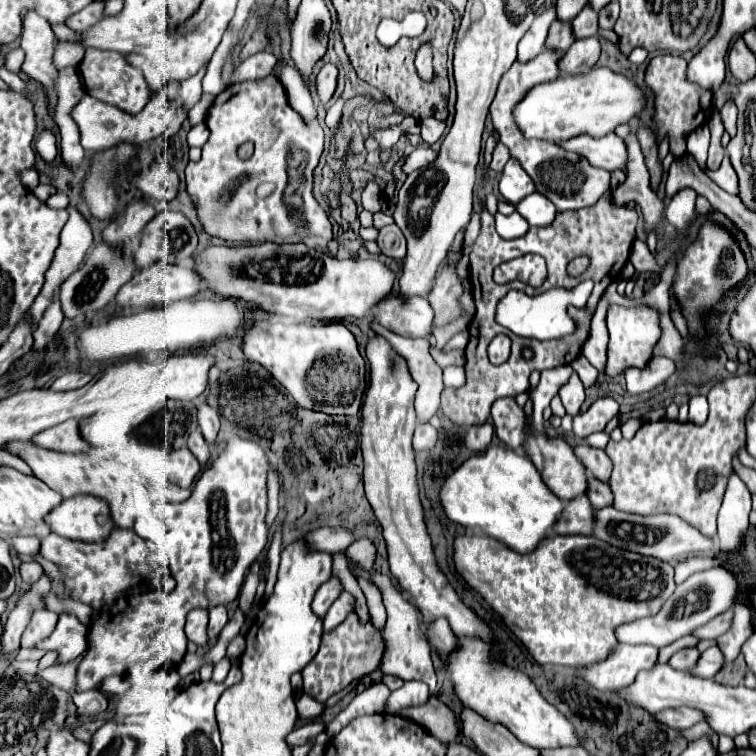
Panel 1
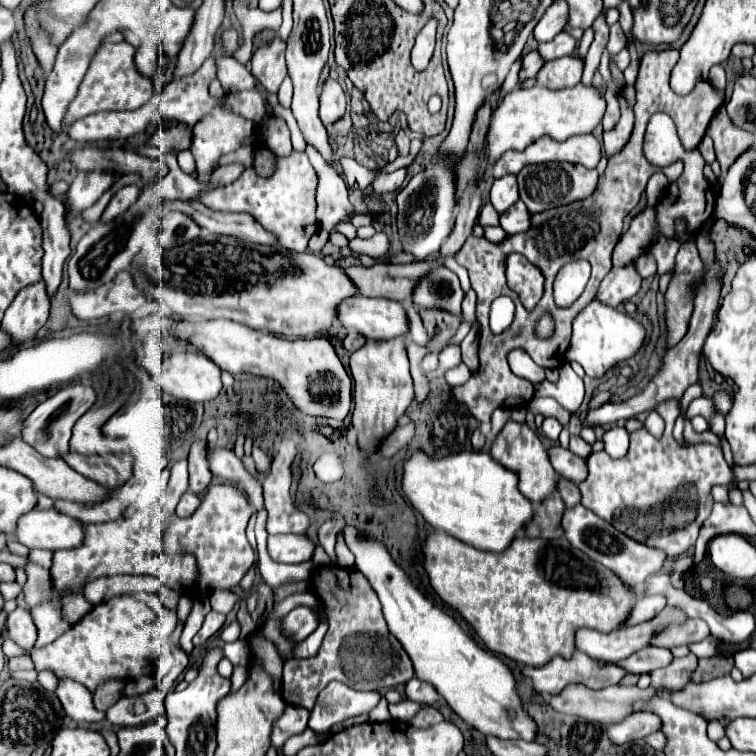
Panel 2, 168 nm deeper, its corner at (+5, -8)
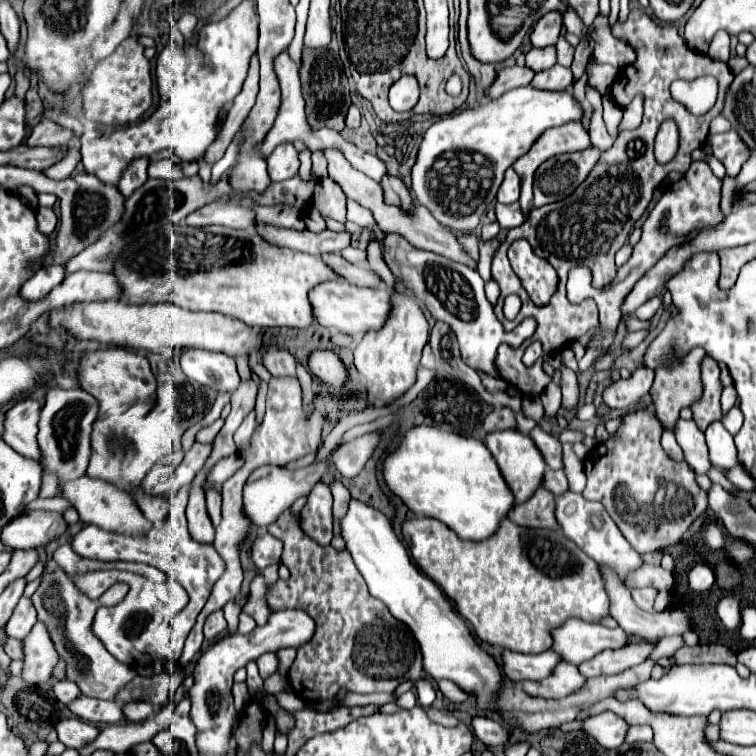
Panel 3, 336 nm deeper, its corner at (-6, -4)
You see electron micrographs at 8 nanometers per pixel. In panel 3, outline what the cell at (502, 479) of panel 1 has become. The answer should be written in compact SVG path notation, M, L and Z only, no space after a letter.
M429 425L407 431L395 453L385 459L383 479L417 517L439 519L469 541L483 541L495 535L515 505L515 495L483 441Z

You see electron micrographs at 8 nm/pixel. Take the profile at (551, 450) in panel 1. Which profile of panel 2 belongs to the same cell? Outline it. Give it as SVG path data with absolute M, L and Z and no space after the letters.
M508 421L500 435L496 435L492 447L490 447L490 455L494 461L502 463L506 469L510 469L512 473L518 475L518 487L520 493L532 501L534 505L538 505L540 501L544 501L550 493L556 491L556 481L558 475L550 465L546 447L540 443L540 439L534 435L534 431L526 425L526 423L516 423L516 421Z

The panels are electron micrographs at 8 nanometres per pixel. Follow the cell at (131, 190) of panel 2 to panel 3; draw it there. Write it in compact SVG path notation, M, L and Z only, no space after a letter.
M135 159L135 163L131 163L131 167L127 167L127 171L123 173L123 179L119 181L119 191L123 197L131 197L135 189L139 189L148 179L147 169L149 159Z

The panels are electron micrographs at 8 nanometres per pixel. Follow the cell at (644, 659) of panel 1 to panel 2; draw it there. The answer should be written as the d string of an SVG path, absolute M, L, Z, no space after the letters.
M574 651L570 659L554 657L544 667L520 667L520 671L532 681L532 687L538 693L560 693L568 683L584 683L590 689L604 689L616 685L626 675L620 667L594 661L580 651Z

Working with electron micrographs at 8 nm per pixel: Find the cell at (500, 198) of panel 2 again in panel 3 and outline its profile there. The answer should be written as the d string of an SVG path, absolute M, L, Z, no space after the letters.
M509 169L505 173L505 179L503 179L501 187L499 187L497 201L499 203L515 203L519 199L519 195L521 195L521 179L513 169Z

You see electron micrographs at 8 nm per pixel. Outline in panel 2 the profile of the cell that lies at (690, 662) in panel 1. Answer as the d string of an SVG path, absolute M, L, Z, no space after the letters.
M650 645L650 647L644 647L640 651L632 653L628 659L614 663L614 665L624 667L624 671L628 671L628 673L648 673L658 667L666 667L670 661L672 661L672 655L668 649Z

